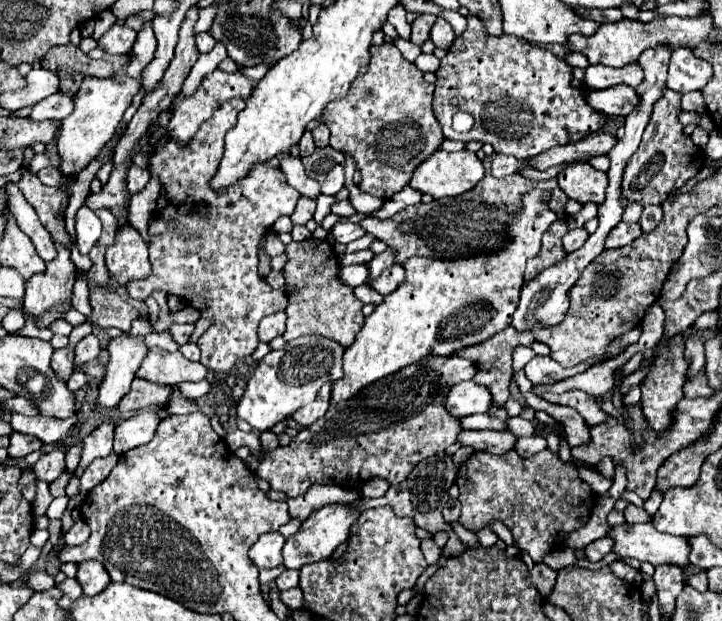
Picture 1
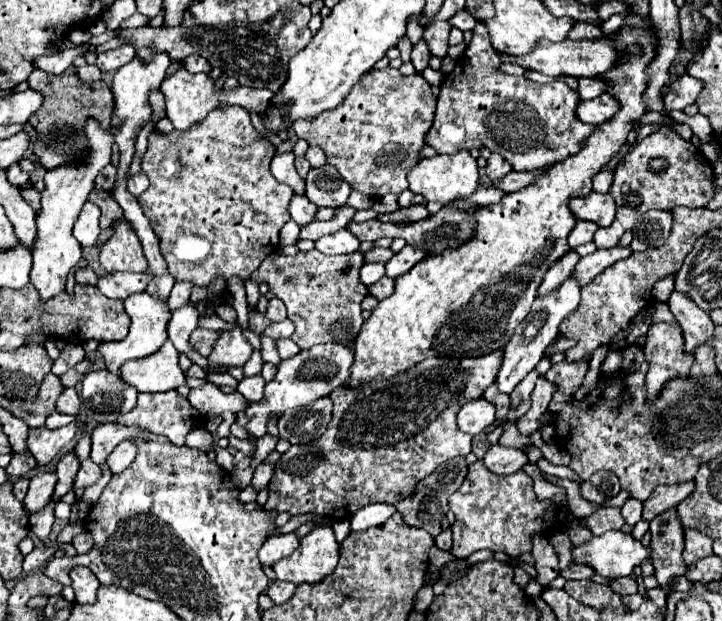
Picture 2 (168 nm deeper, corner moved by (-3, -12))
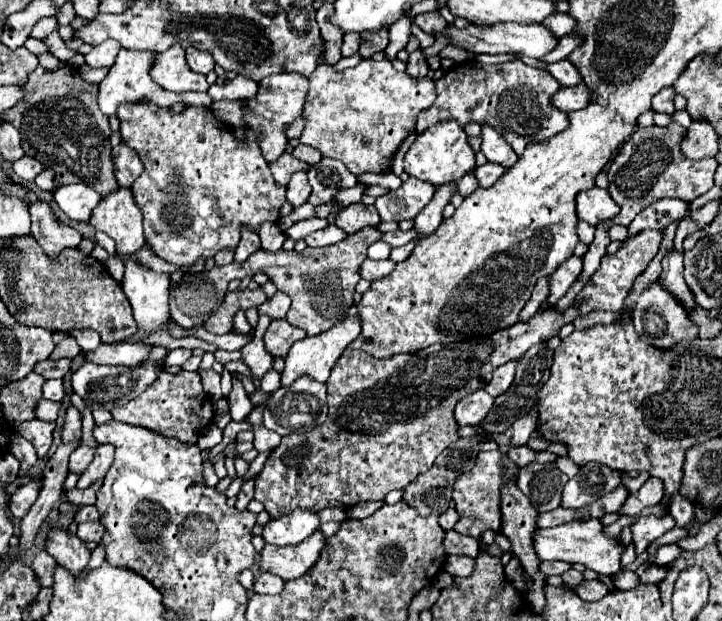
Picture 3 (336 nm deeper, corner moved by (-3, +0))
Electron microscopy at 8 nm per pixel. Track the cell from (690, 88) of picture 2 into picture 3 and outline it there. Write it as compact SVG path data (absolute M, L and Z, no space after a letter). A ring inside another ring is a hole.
M665 88L663 92L659 92L659 94L653 98L651 110L653 110L653 112L663 112L663 114L673 114L673 112L675 112L673 98L675 98L675 90L673 90L673 88Z

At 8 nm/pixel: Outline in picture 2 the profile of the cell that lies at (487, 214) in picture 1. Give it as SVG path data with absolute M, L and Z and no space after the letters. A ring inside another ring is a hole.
M447 204L437 214L431 214L429 218L413 222L413 224L383 224L379 220L369 220L363 224L349 224L347 230L351 230L361 242L363 240L377 240L383 236L405 238L405 242L411 244L413 248L423 250L427 256L435 256L435 254L441 254L445 248L459 248L461 244L465 244L475 234L475 228L477 228L475 212L477 210L479 210L479 206L455 208L455 204Z

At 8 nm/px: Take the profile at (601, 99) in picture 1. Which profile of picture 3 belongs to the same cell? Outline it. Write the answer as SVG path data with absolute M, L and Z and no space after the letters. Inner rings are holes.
M575 84L571 88L559 88L559 92L555 92L555 96L551 96L551 104L555 108L559 108L561 112L573 112L573 110L581 110L589 104L589 90L583 84Z

